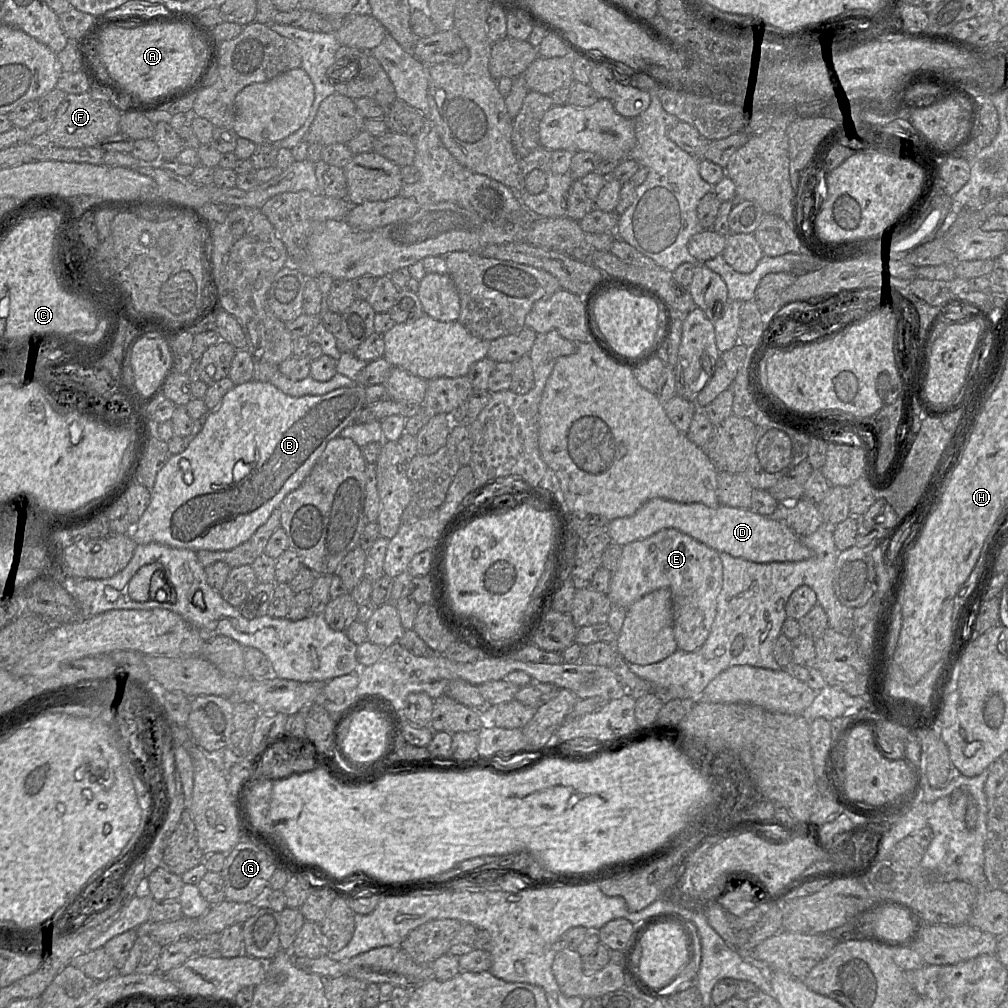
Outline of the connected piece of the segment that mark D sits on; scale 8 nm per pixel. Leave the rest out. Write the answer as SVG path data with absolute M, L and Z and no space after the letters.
M653 498L644 503L635 514L608 523L612 542L621 546L648 538L667 528L675 528L718 553L724 552L755 563L797 562L812 556L811 550L802 543L802 538L783 522L759 515L750 509L726 505L710 508L702 503L680 503Z

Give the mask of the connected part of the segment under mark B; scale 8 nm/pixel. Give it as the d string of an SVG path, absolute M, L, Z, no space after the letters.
M250 380L234 385L221 399L214 410L210 410L200 432L193 437L187 448L176 455L171 455L162 469L157 473L151 491L148 507L130 532L134 542L139 544L159 543L172 548L189 549L194 552L200 550L229 551L243 544L251 538L259 527L267 522L271 514L279 508L284 498L297 489L310 474L317 460L323 453L327 443L340 436L342 430L354 424L362 409L366 406L365 388L359 384L353 387L343 387L323 395L304 395L293 397L277 389L270 382Z

